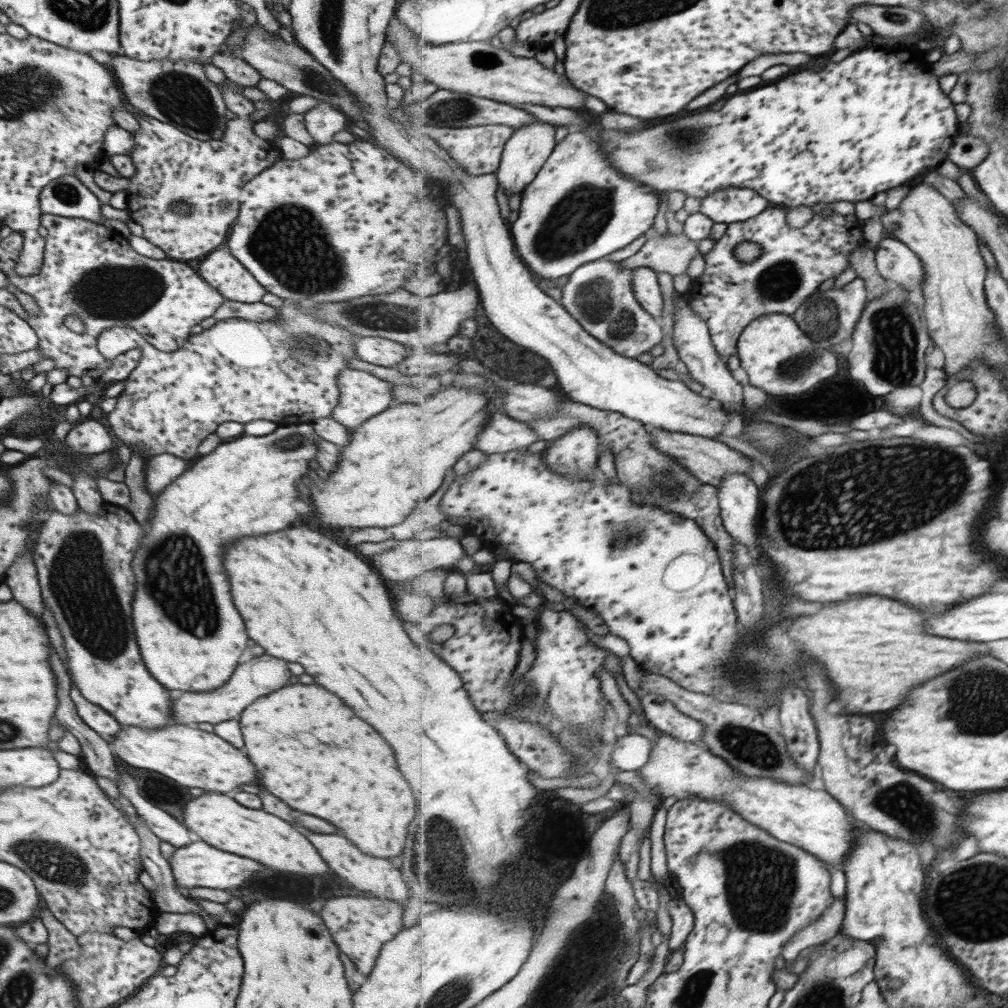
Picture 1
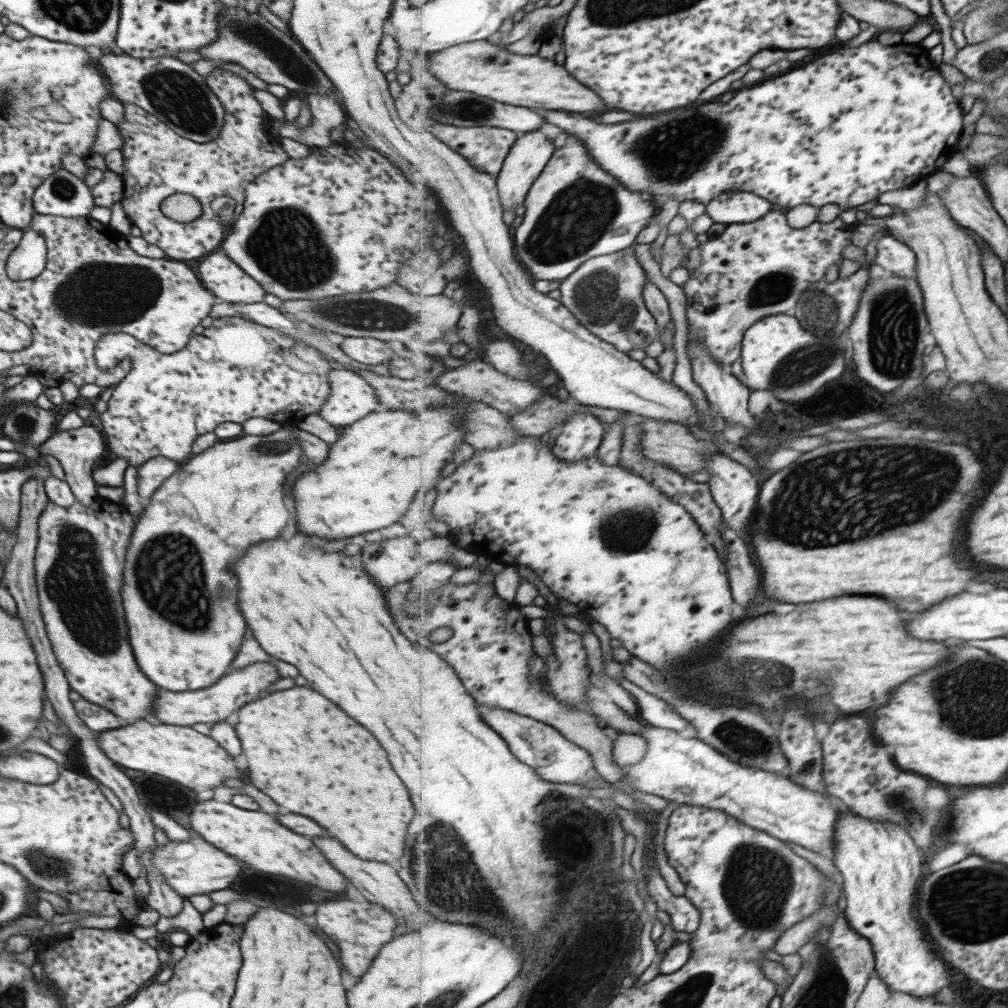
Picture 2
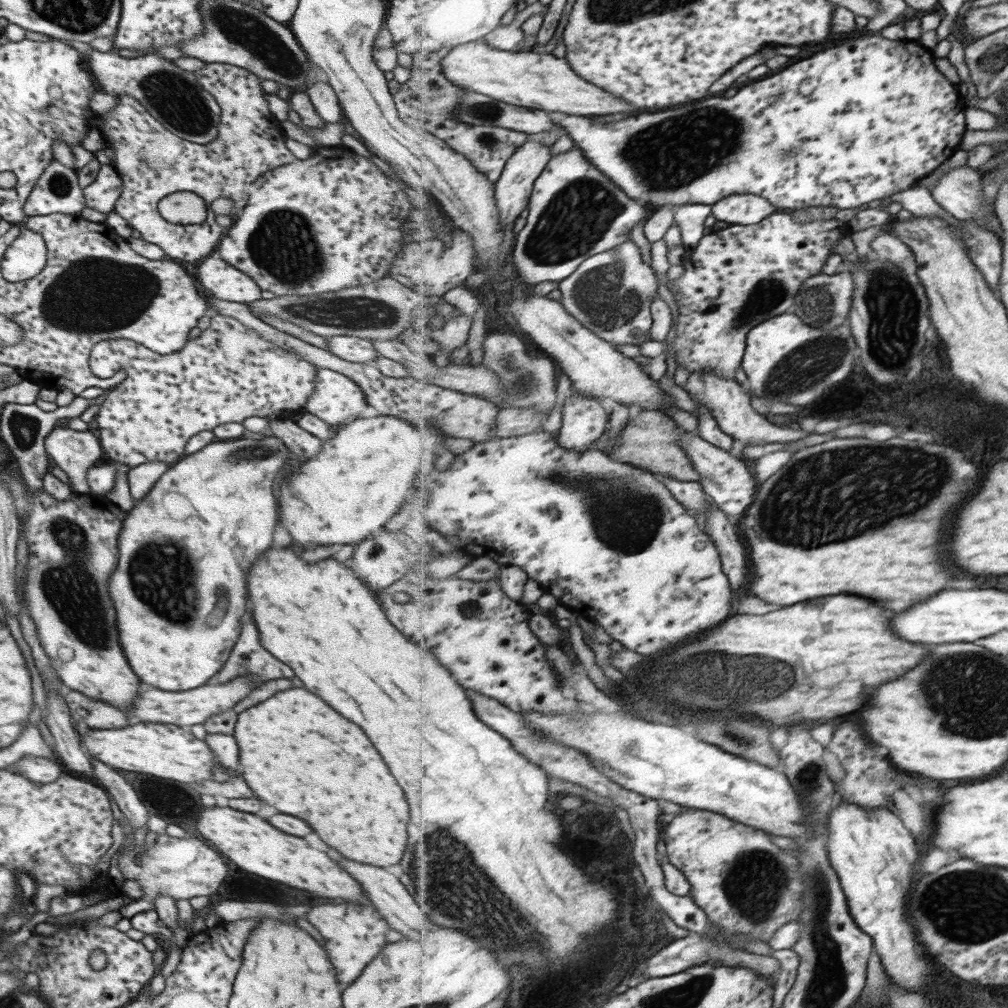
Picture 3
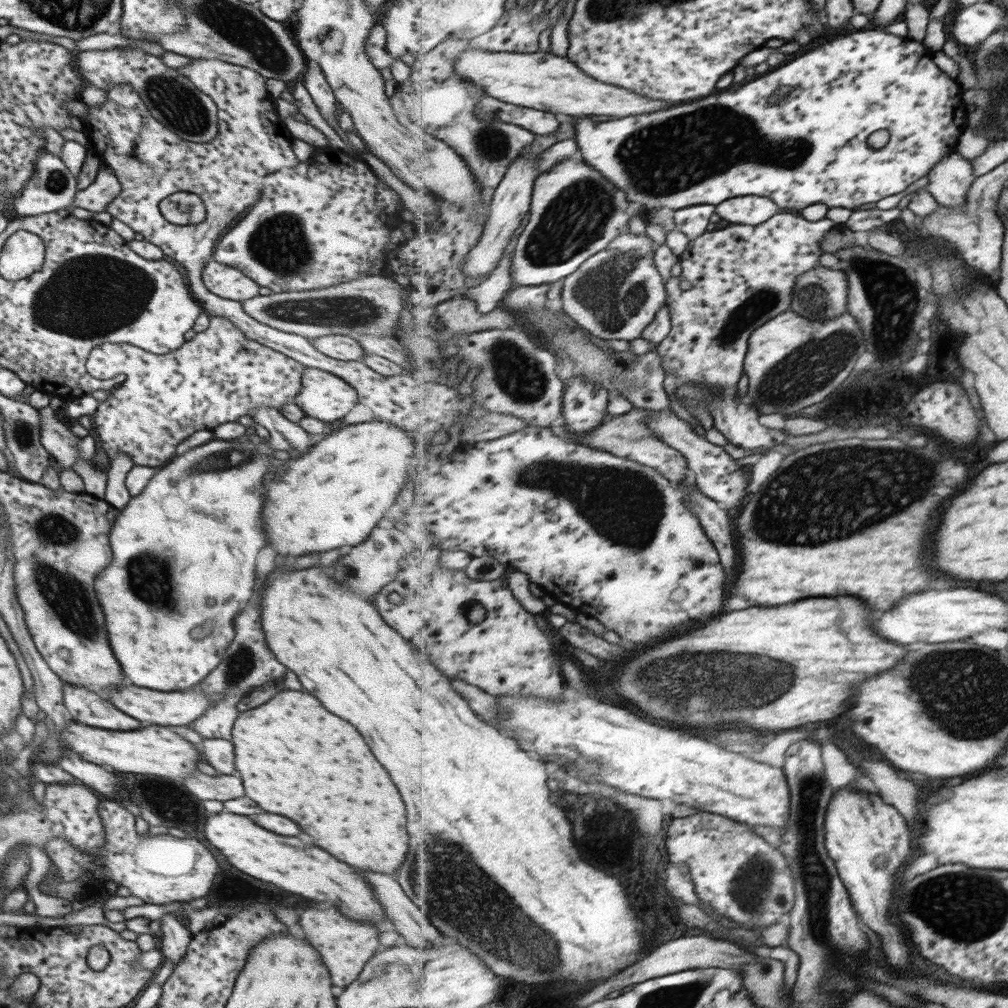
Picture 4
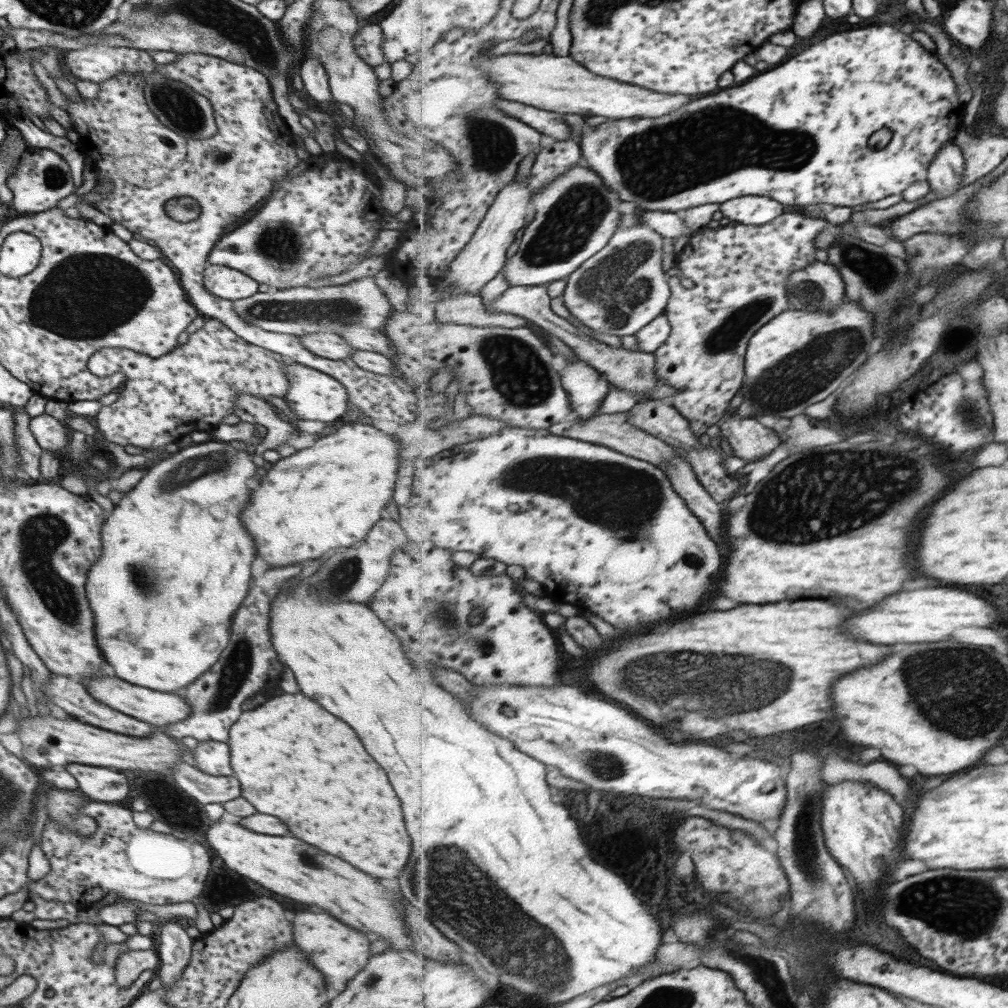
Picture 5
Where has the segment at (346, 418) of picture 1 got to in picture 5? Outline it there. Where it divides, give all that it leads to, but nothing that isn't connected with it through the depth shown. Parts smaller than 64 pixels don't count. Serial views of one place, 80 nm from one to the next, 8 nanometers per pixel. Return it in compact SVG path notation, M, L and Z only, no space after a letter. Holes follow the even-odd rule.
M284 361L284 373L290 382L282 398L287 402L299 420L318 420L328 427L333 427L340 416L347 410L347 391L332 376L308 366L301 366L292 361Z

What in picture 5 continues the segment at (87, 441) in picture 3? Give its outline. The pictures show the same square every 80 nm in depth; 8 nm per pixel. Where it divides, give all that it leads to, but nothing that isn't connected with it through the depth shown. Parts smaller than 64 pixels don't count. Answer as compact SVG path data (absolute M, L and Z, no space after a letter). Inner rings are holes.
M45 413L31 417L30 431L42 450L57 452L61 459L67 459L69 432L67 428L54 417Z

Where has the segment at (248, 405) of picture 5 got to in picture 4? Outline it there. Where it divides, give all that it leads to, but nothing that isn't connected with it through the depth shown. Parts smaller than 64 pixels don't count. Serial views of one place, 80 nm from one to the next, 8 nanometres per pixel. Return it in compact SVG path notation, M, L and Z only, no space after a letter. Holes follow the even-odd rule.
M257 406L249 416L255 423L268 430L269 447L275 450L297 450L307 452L312 447L311 440L297 423L293 423L275 408Z

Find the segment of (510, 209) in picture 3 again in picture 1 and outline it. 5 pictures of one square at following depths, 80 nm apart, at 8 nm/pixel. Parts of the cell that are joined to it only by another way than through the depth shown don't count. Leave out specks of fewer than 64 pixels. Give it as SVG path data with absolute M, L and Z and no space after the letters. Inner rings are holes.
M534 122L516 129L511 140L505 145L499 170L496 172L505 194L521 194L537 178L539 171L548 162L558 142L555 142L555 128L551 124Z

